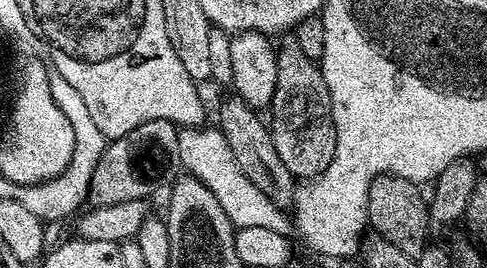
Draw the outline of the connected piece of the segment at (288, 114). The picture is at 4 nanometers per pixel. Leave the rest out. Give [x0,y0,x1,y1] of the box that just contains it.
[269,36,335,180]

